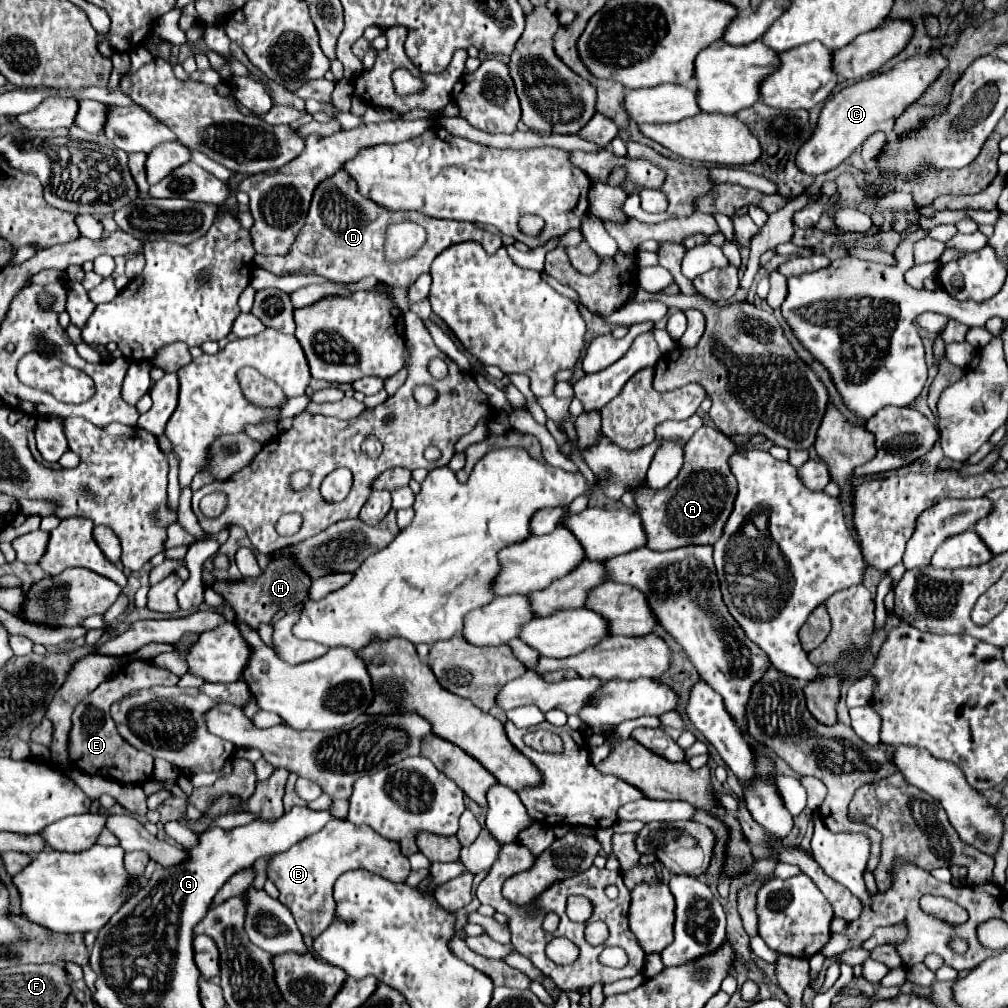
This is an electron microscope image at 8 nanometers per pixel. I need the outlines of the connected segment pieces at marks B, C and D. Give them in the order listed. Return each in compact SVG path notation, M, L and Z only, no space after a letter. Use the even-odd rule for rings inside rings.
M329 820L315 836L307 836L303 844L295 844L295 848L275 856L267 872L281 892L279 902L291 910L301 934L315 938L331 922L335 922L337 912L333 884L343 872L351 868L365 868L395 882L405 882L411 872L409 860L403 858L399 844L379 836L375 830L363 824L355 826L349 820Z
M933 50L931 54L903 60L895 68L879 76L859 80L857 84L845 86L843 90L833 94L829 100L825 100L819 112L811 140L807 140L797 152L795 164L799 172L807 176L821 176L837 168L841 162L845 162L867 140L867 136L875 132L891 134L895 120L903 114L903 110L909 104L919 100L919 96L941 74L945 66L947 66L945 58Z
M339 170L329 180L323 180L311 200L311 210L307 216L305 226L301 228L299 236L293 242L293 248L287 256L261 256L255 254L255 264L261 268L267 268L273 274L291 274L291 272L303 272L303 274L319 274L325 276L331 282L337 284L357 284L361 278L375 276L381 284L389 286L403 286L409 288L421 272L427 272L433 258L457 242L475 240L483 244L483 248L489 254L495 254L501 248L501 238L493 236L479 226L471 222L453 222L453 220L437 220L423 216L419 212L391 212L387 208L377 206L375 202L363 198L357 192L355 182ZM399 222L415 222L423 228L427 228L427 240L423 248L415 256L409 256L407 260L391 264L385 258L385 236L387 236L387 224L399 224Z

